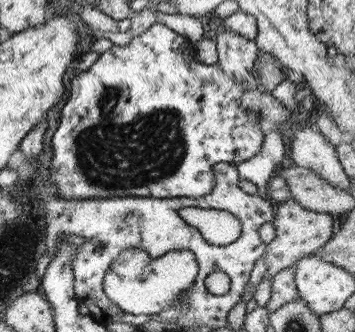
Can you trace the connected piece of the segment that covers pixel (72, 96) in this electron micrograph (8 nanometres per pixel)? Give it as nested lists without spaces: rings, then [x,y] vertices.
[[[156,22],[144,32],[132,37],[124,46],[112,45],[110,48],[98,55],[92,63],[86,65],[86,69],[78,72],[71,78],[68,86],[68,98],[60,110],[60,122],[50,138],[52,157],[50,158],[50,180],[54,189],[58,191],[58,197],[70,201],[72,199],[102,199],[113,197],[149,197],[149,198],[201,198],[212,191],[214,178],[212,168],[217,162],[239,163],[252,158],[260,152],[260,145],[264,135],[258,125],[259,116],[256,111],[245,111],[238,104],[240,96],[251,87],[259,84],[259,72],[256,66],[251,68],[250,84],[241,85],[231,79],[218,63],[202,64],[195,59],[193,44],[183,36],[176,34],[167,26]]]

